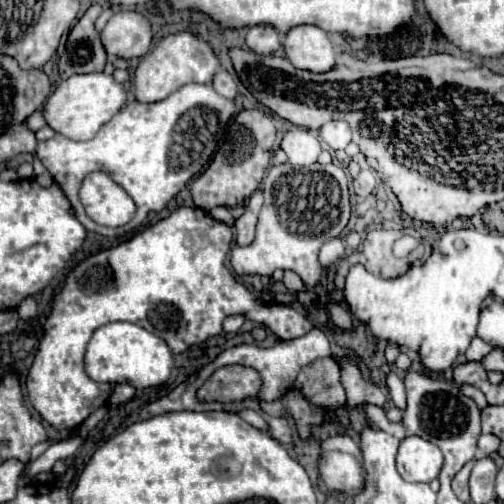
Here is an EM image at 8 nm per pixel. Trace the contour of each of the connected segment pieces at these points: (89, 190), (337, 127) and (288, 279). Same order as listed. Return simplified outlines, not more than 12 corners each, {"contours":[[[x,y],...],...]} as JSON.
{"contours":[[[108,174],[82,186],[104,226],[124,226],[136,204]],[[342,120],[320,128],[320,138],[334,150],[344,150],[350,126]],[[292,270],[284,272],[284,284],[290,292],[304,290],[304,282]]]}

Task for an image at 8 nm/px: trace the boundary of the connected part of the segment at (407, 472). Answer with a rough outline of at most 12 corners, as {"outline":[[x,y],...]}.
{"outline":[[416,436],[400,442],[404,480],[430,482],[442,468],[440,448]]}

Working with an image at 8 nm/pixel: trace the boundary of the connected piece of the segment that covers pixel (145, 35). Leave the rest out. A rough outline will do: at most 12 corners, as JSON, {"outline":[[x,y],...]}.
{"outline":[[116,12],[102,30],[106,54],[140,58],[152,24],[140,12]]}

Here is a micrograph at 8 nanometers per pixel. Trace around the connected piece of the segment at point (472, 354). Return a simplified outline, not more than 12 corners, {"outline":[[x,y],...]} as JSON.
{"outline":[[474,338],[466,350],[468,360],[482,360],[492,346]]}

